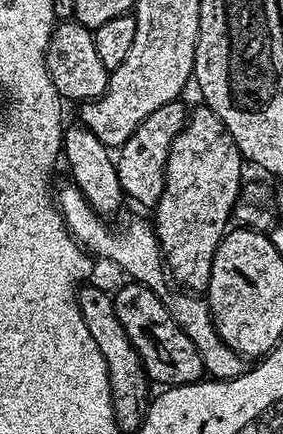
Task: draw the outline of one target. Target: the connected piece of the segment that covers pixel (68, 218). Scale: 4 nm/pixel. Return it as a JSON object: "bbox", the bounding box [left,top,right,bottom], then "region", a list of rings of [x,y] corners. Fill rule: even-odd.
{"bbox":[55,183,247,381],"region":[[[66,183],[62,189],[58,188],[55,193],[55,200],[70,235],[81,244],[86,253],[94,258],[105,258],[118,264],[126,278],[132,279],[140,285],[145,285],[151,292],[164,300],[170,314],[174,317],[175,323],[194,343],[195,350],[202,359],[204,372],[210,378],[229,381],[245,372],[247,368],[246,358],[235,352],[231,347],[227,347],[227,343],[223,343],[221,336],[217,334],[217,328],[213,326],[213,314],[209,311],[208,300],[204,296],[194,295],[188,291],[169,293],[168,287],[165,286],[165,281],[167,282],[165,259],[161,256],[157,235],[153,232],[153,226],[148,220],[129,221],[122,229],[112,229],[109,226],[110,222],[89,206],[85,201],[85,196],[72,183]]]}

